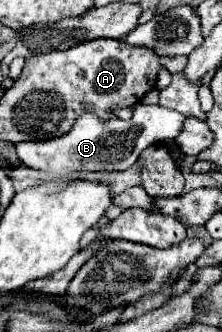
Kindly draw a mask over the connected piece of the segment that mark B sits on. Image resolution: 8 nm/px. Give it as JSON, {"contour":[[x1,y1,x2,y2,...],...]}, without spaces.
{"contour":[[138,103,136,117,130,121,114,119,114,121,104,123,104,121,98,121,98,117,82,115,74,123,70,133,50,139,50,141,16,143,16,153,24,165,48,171,54,177,64,177,70,171,80,171,80,169,124,171,138,161,140,153,146,147,166,141,166,139,174,139,180,133,180,129,182,129,182,113,176,113,176,111,160,107,160,105]]}

